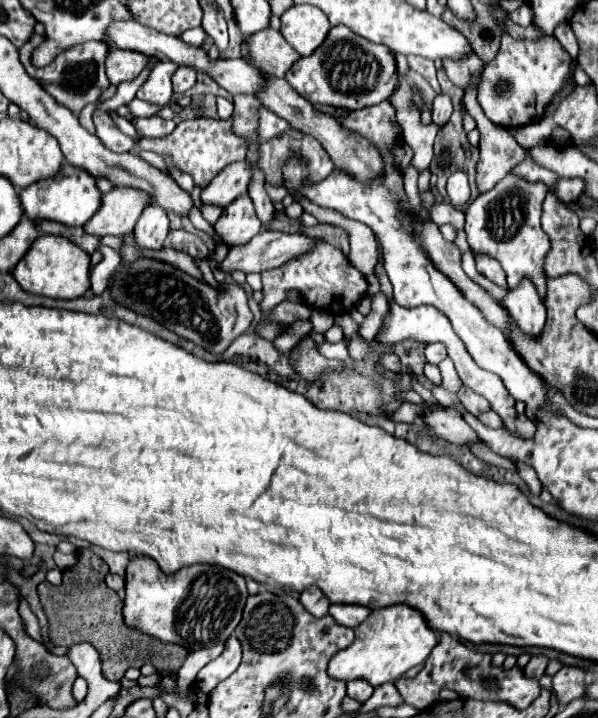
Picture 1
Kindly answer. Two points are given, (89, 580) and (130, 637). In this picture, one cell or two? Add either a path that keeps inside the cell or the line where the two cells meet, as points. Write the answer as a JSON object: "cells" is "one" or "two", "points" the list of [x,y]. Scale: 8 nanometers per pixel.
{"cells":"one","points":[[105,611]]}

